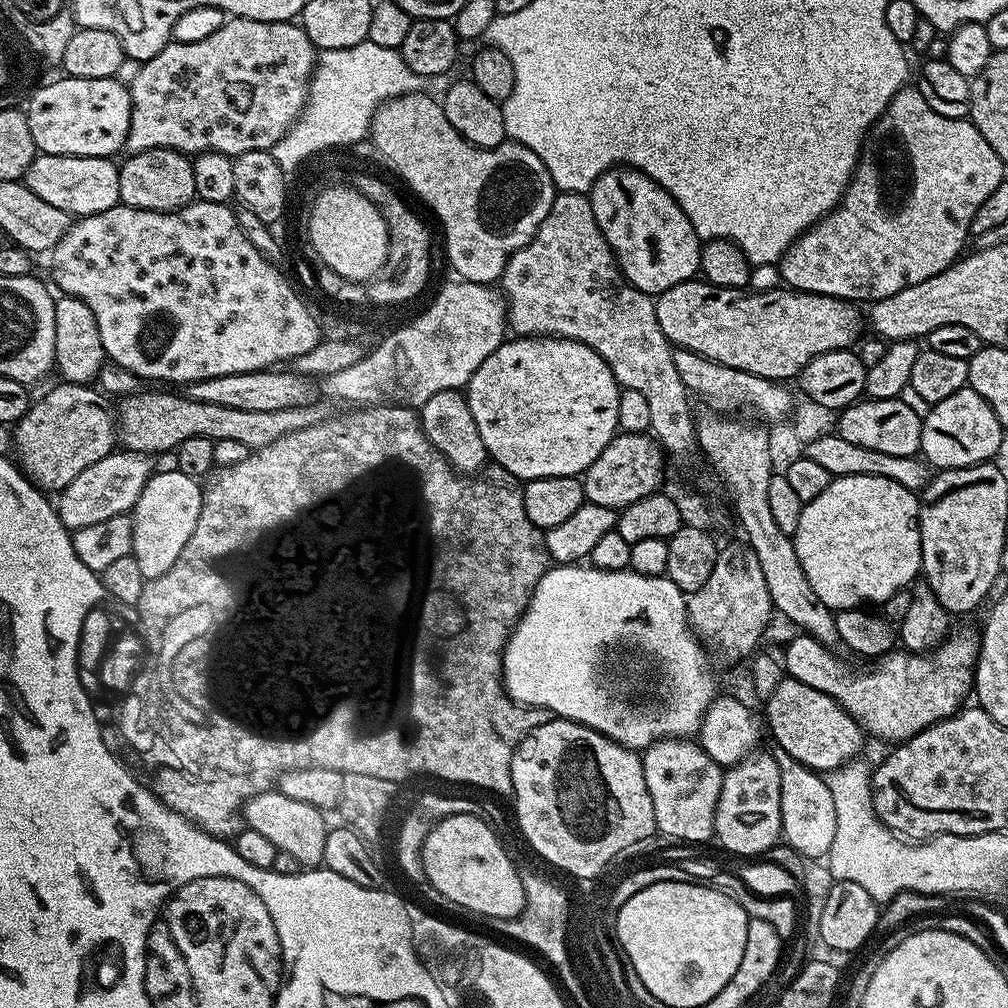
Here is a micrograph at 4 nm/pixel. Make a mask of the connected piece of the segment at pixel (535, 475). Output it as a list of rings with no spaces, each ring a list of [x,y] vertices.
[[[521,336],[519,338],[505,339],[504,343],[474,370],[470,382],[466,386],[466,395],[470,414],[474,414],[474,422],[478,425],[478,434],[482,434],[482,442],[486,446],[489,457],[499,467],[505,468],[510,474],[514,474],[521,482],[537,480],[538,478],[554,478],[555,476],[579,477],[606,450],[609,442],[618,434],[620,423],[618,422],[618,398],[621,394],[621,387],[616,383],[610,366],[590,346],[586,346],[577,340],[564,340],[561,336]]]

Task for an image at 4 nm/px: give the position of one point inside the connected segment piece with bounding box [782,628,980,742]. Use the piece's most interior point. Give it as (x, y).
(899, 695)

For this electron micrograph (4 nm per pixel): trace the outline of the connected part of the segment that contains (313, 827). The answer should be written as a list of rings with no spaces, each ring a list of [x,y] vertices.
[[[278,790],[252,796],[242,809],[242,820],[247,827],[258,830],[258,834],[274,842],[277,852],[298,858],[301,866],[316,866],[323,861],[322,849],[326,846],[326,834],[330,827],[329,821],[324,821],[324,816],[321,809],[294,798],[286,798],[286,794]]]

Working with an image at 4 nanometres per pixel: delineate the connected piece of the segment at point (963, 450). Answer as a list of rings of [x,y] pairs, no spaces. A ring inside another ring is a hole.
[[[965,386],[950,398],[931,405],[929,413],[922,420],[920,452],[933,469],[965,468],[991,461],[1006,436],[1006,430],[998,422],[994,410],[973,388]]]

